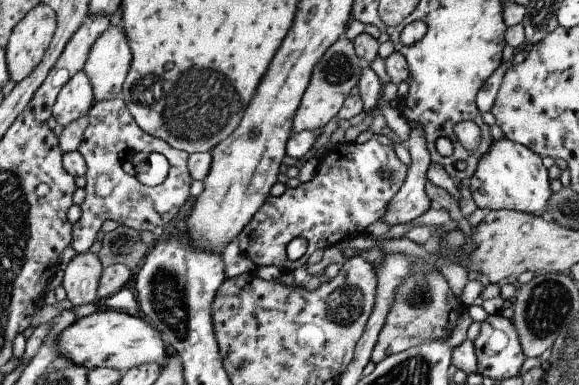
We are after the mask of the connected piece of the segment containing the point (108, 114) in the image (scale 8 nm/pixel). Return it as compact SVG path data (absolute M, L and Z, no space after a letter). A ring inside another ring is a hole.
M121 96L108 101L95 102L91 110L88 110L88 119L88 127L83 133L82 141L78 148L87 165L86 186L84 187L86 197L80 205L81 217L72 224L72 241L70 244L77 253L87 252L93 246L97 232L101 230L101 225L107 219L115 220L115 222L134 228L139 232L141 230L153 231L157 226L165 226L167 222L171 222L173 216L176 216L177 212L181 210L181 206L187 202L187 198L190 195L189 188L191 188L191 183L193 182L188 169L188 156L190 154L173 148L165 140L141 130ZM136 152L159 153L168 160L170 166L168 177L160 185L156 187L143 185L135 174L129 170L128 162Z

